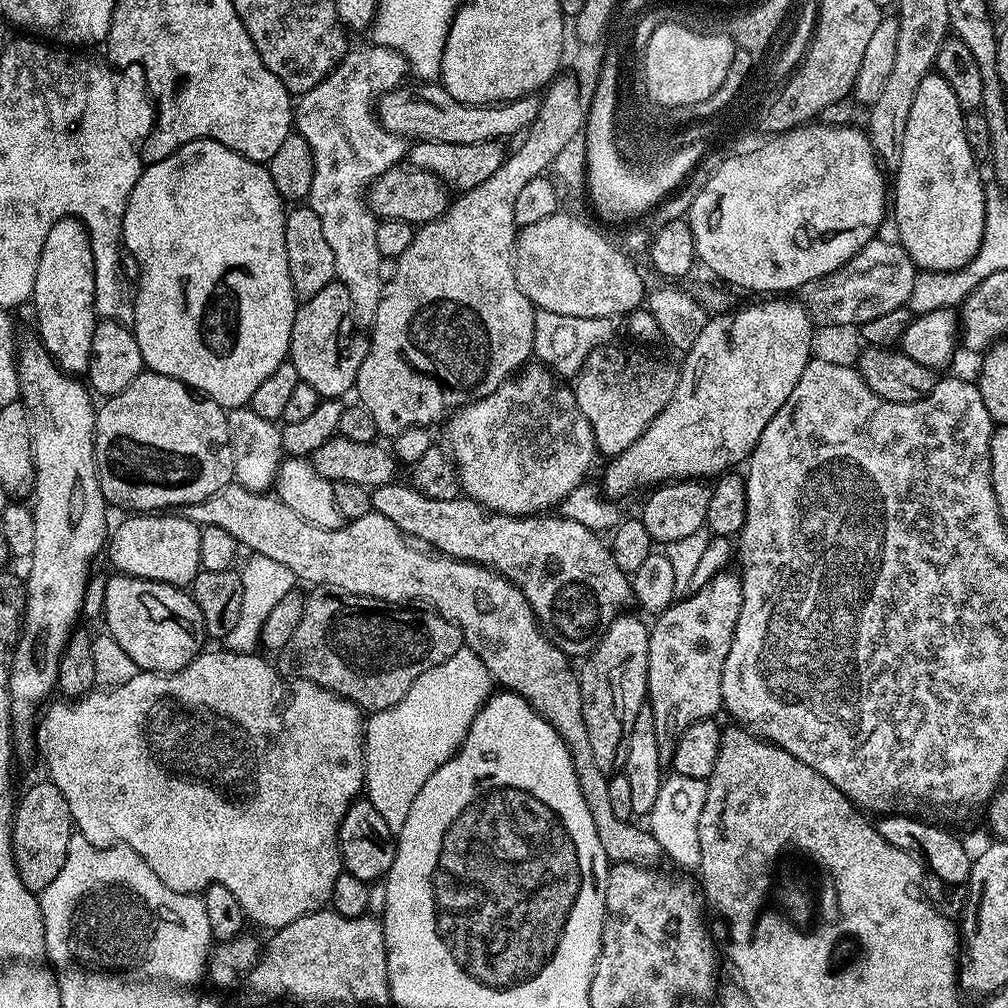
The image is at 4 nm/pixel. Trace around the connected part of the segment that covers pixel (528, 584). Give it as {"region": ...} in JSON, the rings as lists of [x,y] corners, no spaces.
{"region":[[[400,483],[383,484],[371,489],[372,511],[390,518],[390,522],[394,522],[394,526],[398,526],[398,530],[405,536],[433,544],[428,546],[437,553],[493,568],[498,574],[514,582],[514,586],[518,586],[522,594],[526,594],[526,602],[530,602],[545,636],[569,658],[583,658],[596,649],[602,630],[608,628],[610,622],[614,622],[614,618],[627,609],[624,607],[628,600],[630,604],[633,599],[629,573],[618,570],[618,562],[614,562],[611,547],[605,541],[603,544],[600,541],[603,539],[597,533],[591,532],[580,522],[565,520],[554,514],[503,516],[500,512],[488,511],[475,500],[426,498],[416,488]]]}

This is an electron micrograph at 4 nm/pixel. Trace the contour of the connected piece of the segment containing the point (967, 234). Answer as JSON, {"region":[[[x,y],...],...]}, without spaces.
{"region":[[[932,70],[927,76],[922,78],[922,82],[918,85],[918,92],[914,97],[914,104],[910,109],[910,116],[906,121],[906,134],[902,143],[901,162],[894,170],[896,176],[896,188],[894,184],[894,199],[890,204],[890,212],[896,215],[896,232],[898,235],[898,243],[904,247],[906,254],[910,254],[910,258],[915,262],[917,269],[925,272],[953,272],[959,268],[965,268],[974,258],[974,254],[978,254],[980,243],[982,242],[982,234],[984,233],[984,218],[986,212],[986,184],[980,181],[980,172],[976,156],[970,150],[970,146],[966,142],[966,130],[964,129],[964,117],[966,113],[964,109],[958,106],[958,98],[954,95],[954,89],[951,88],[950,82],[946,82],[946,78],[942,78],[940,73]]]}

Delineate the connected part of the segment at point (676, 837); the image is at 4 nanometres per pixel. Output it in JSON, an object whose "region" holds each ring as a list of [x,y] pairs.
{"region":[[[668,774],[660,781],[658,799],[654,802],[654,810],[650,810],[646,817],[647,831],[658,842],[661,853],[668,856],[676,864],[681,864],[681,869],[696,870],[700,866],[700,847],[698,846],[698,818],[702,818],[702,806],[706,806],[707,780],[686,778],[675,774]]]}

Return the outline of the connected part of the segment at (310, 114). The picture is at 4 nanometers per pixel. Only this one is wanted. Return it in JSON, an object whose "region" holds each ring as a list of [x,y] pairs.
{"region":[[[368,42],[365,48],[353,47],[342,59],[336,63],[334,70],[328,74],[309,92],[299,93],[294,104],[294,128],[312,151],[314,158],[314,178],[310,182],[310,190],[306,201],[307,207],[322,218],[322,230],[330,251],[334,254],[336,280],[350,290],[352,315],[360,326],[371,325],[376,317],[382,283],[378,278],[378,242],[374,239],[378,217],[368,207],[365,196],[368,185],[382,175],[386,170],[397,167],[406,156],[406,140],[403,136],[396,136],[387,132],[380,125],[380,118],[376,115],[376,101],[384,93],[401,87],[405,83],[404,75],[409,75],[410,69],[406,58],[392,48],[387,48],[375,42]]]}

